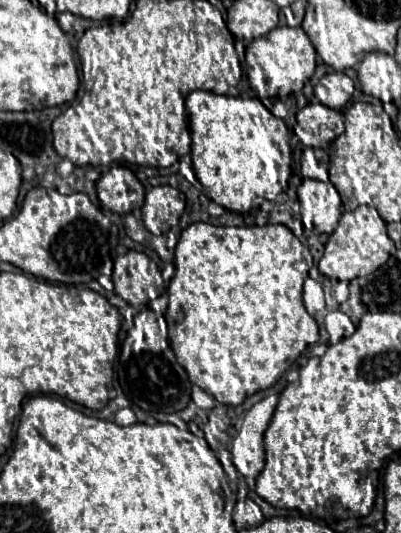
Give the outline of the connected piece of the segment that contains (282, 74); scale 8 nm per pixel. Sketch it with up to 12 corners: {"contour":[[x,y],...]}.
{"contour":[[276,27],[245,54],[264,101],[302,91],[316,49],[302,27]]}

